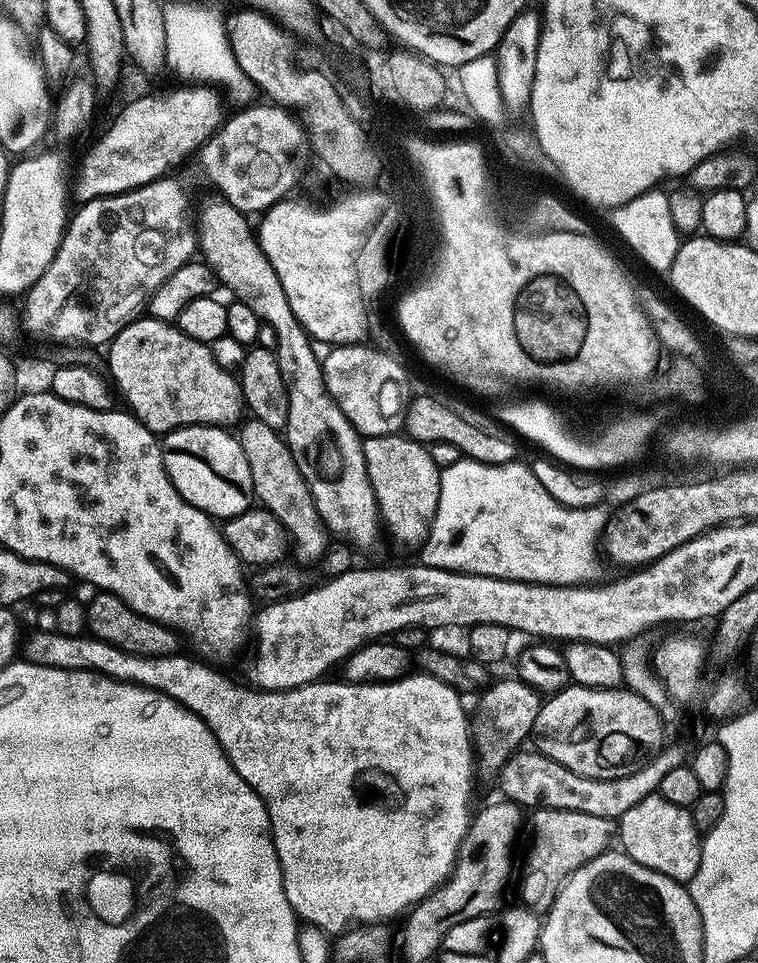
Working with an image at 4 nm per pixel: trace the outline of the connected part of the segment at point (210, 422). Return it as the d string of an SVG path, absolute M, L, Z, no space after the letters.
M140 319L127 324L106 348L108 370L128 403L127 411L157 434L199 424L227 429L239 425L246 412L240 381L214 362L211 347L182 334L175 323Z

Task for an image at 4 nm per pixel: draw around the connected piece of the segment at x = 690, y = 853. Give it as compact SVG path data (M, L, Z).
M659 794L642 798L638 806L626 810L618 821L618 844L627 856L681 882L690 881L698 874L701 843L702 834L694 826L691 811L666 802Z

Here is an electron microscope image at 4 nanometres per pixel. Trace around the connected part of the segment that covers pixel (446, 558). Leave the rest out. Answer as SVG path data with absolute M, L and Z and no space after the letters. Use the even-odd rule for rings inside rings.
M461 458L458 462L454 462L454 466L441 471L438 510L434 514L434 522L428 539L422 545L423 563L428 564L431 568L445 568L451 572L465 572L475 576L489 576L490 578L502 578L503 580L521 580L527 584L556 584L557 586L578 584L588 586L599 581L601 579L600 556L602 557L602 552L598 545L601 543L604 528L608 524L609 509L604 509L604 506L594 508L567 508L562 506L554 498L550 498L550 494L546 494L546 486L542 486L542 482L538 482L538 478L532 473L531 467L527 463L516 463L483 464L477 460Z

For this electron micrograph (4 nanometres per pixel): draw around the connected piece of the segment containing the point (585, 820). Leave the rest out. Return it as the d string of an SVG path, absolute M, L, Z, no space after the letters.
M538 808L532 816L532 845L528 848L528 857L524 860L524 877L520 880L519 903L537 914L547 914L552 908L554 898L559 894L565 880L586 862L598 858L598 854L609 851L614 840L613 821L598 818L595 814L578 814L570 810L554 810L553 808Z

